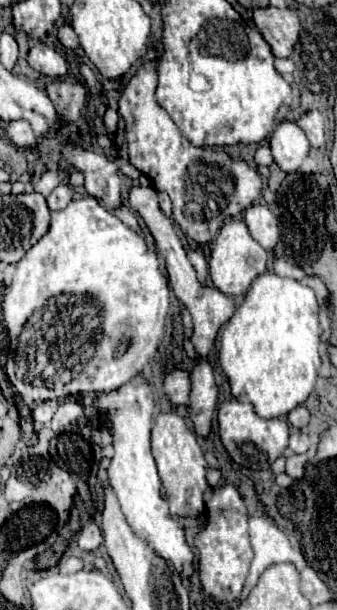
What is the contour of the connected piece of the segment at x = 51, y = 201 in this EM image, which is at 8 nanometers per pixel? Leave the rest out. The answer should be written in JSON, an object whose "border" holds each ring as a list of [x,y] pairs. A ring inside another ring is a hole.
{"border":[[[66,184],[56,186],[56,188],[52,190],[52,194],[46,198],[48,208],[50,208],[50,210],[64,210],[64,208],[70,204],[72,194],[74,194],[74,192],[72,192],[70,186],[66,186]]]}

